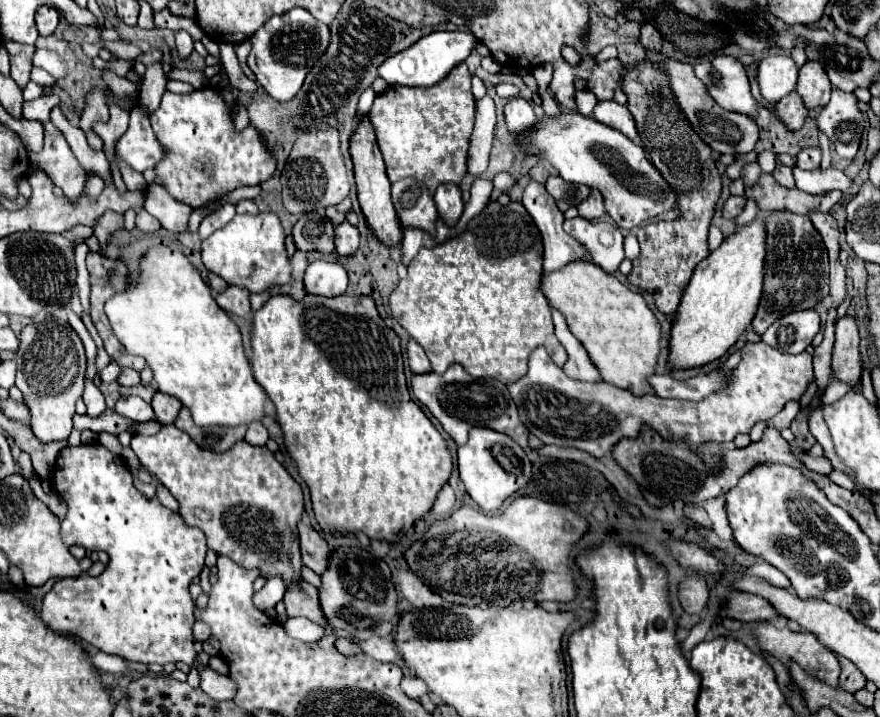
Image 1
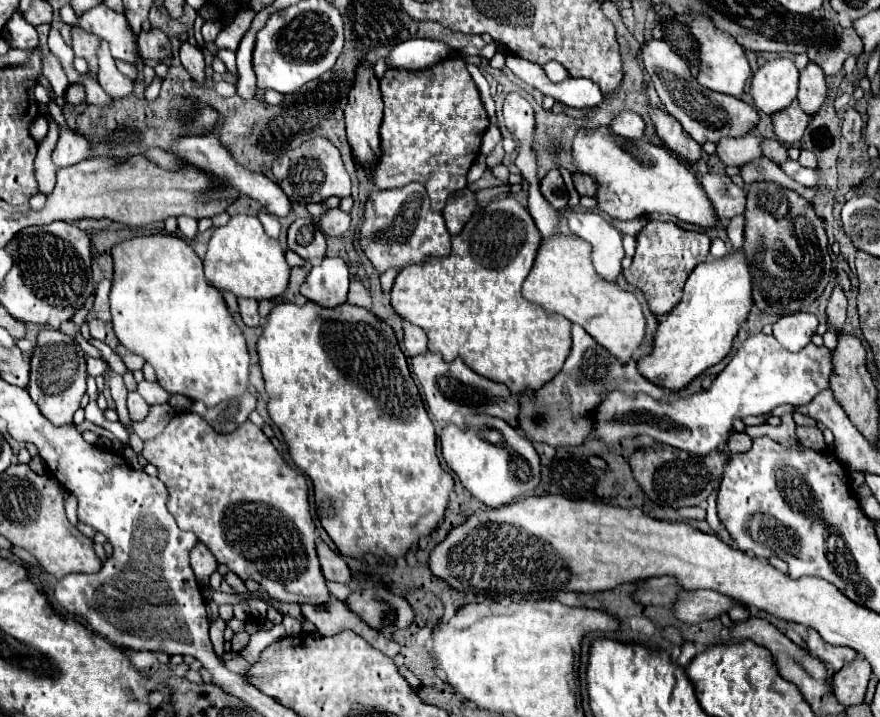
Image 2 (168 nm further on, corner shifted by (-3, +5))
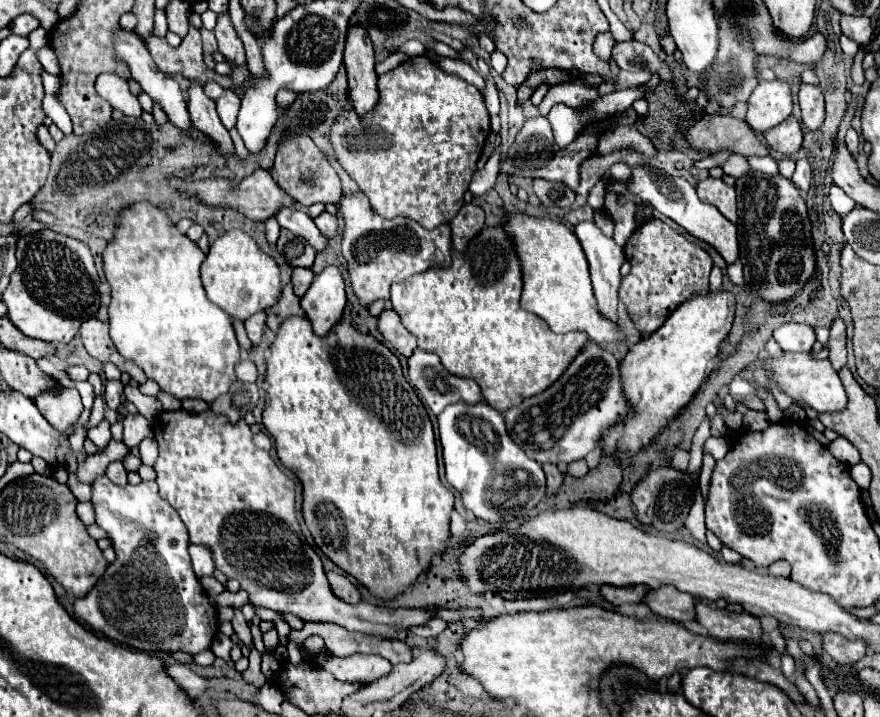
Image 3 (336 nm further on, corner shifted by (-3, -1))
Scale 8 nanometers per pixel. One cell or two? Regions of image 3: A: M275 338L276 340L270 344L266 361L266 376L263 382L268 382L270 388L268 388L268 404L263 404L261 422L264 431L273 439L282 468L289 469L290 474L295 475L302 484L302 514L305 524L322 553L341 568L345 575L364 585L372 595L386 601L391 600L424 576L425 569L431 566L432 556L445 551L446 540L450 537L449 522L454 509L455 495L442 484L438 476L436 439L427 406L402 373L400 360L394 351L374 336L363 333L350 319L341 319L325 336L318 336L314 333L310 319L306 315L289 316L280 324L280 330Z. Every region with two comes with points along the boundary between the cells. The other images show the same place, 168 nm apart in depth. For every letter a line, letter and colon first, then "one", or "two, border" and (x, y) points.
A: one

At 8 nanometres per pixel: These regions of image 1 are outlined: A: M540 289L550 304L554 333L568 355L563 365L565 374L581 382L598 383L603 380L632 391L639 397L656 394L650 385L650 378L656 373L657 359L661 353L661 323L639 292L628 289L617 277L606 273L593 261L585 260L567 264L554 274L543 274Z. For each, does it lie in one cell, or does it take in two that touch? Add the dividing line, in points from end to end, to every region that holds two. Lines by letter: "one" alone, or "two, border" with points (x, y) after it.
A: two, border (550, 306), (556, 307), (562, 313), (570, 332), (581, 343), (602, 379)

